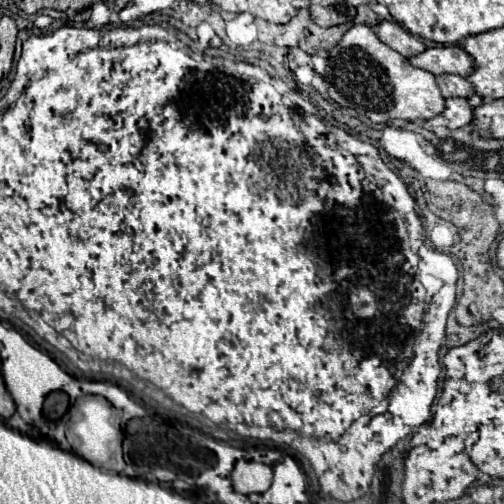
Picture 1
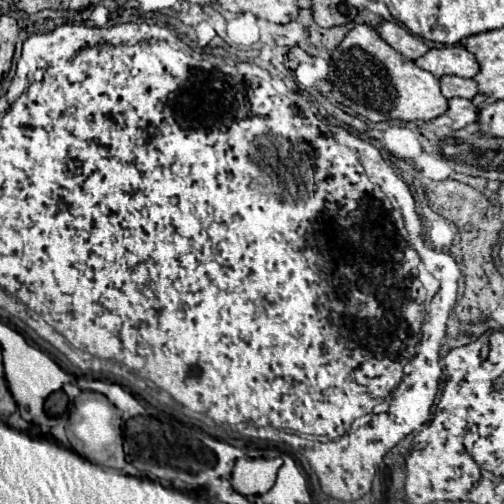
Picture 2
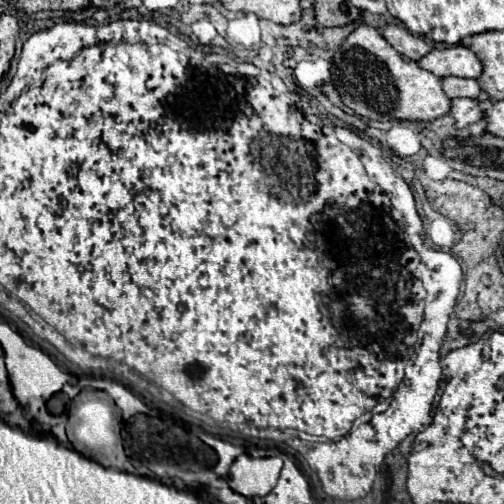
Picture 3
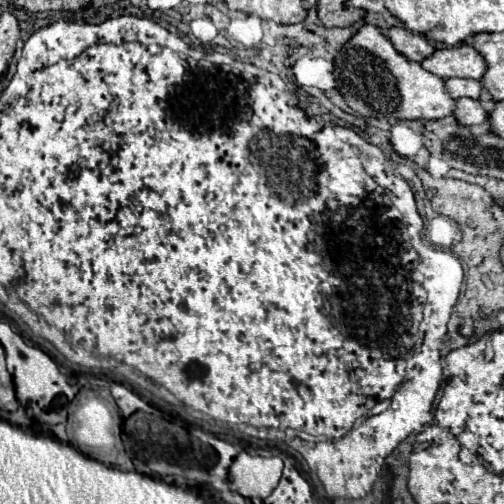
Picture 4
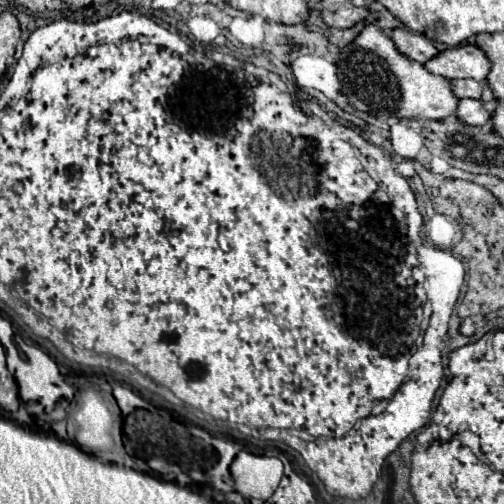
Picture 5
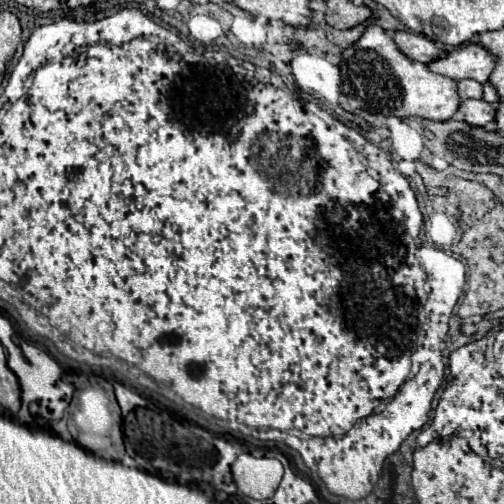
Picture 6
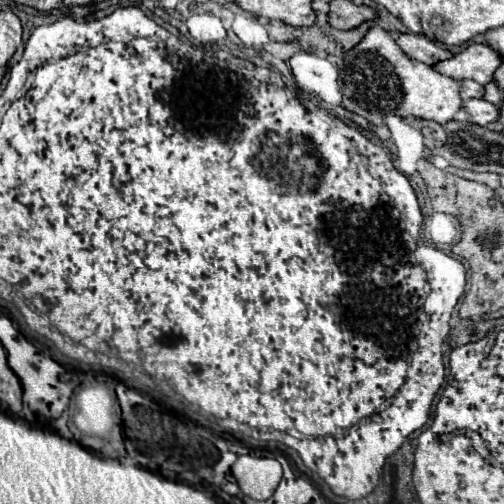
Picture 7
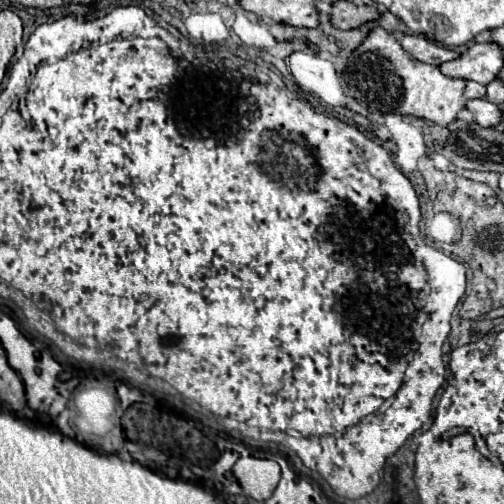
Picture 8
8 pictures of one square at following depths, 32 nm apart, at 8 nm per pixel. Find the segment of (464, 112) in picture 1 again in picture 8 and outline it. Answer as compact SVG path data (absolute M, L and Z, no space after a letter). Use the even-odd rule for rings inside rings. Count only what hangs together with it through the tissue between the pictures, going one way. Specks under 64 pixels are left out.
M486 98L468 100L468 102L466 102L466 108L472 112L474 122L480 124L480 126L486 126L486 128L498 124L500 118L502 118L502 110L500 110L500 106L488 102Z

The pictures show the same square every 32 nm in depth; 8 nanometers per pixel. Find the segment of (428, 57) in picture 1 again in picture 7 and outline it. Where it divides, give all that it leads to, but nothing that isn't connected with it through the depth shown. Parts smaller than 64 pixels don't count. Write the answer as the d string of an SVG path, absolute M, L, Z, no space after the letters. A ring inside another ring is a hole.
M470 44L452 58L434 64L432 68L454 80L476 80L478 84L492 82L494 70L500 66L500 56L486 44Z

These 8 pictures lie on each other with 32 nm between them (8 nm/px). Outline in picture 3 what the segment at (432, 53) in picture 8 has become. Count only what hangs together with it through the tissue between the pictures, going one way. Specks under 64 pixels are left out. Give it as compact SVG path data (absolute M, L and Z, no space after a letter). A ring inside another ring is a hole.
M386 24L382 28L382 36L394 50L398 50L402 56L406 56L410 60L420 60L422 56L426 56L432 50L422 36L416 36L396 24Z

